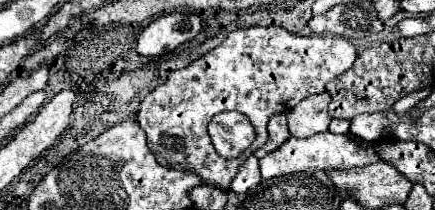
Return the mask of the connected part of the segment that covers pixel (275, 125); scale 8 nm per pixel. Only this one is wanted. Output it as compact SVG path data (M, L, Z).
M276 114L270 118L268 122L268 132L270 132L270 138L268 138L268 144L264 148L260 148L258 152L254 152L258 158L264 158L266 154L278 150L288 138L290 138L290 130L286 128L286 118L284 114Z

